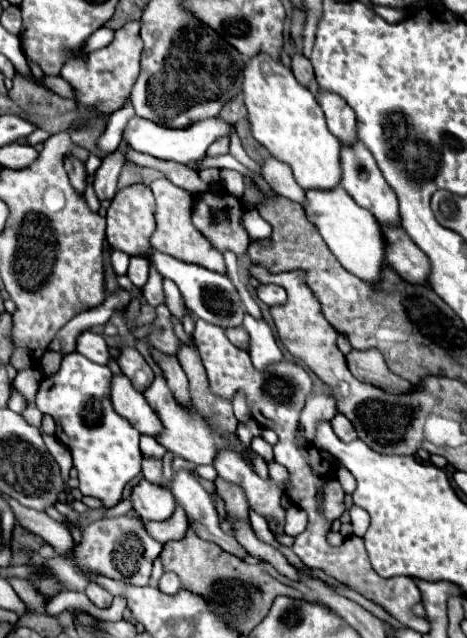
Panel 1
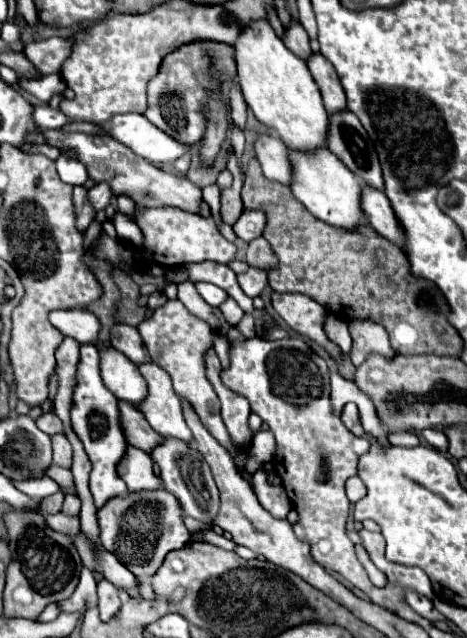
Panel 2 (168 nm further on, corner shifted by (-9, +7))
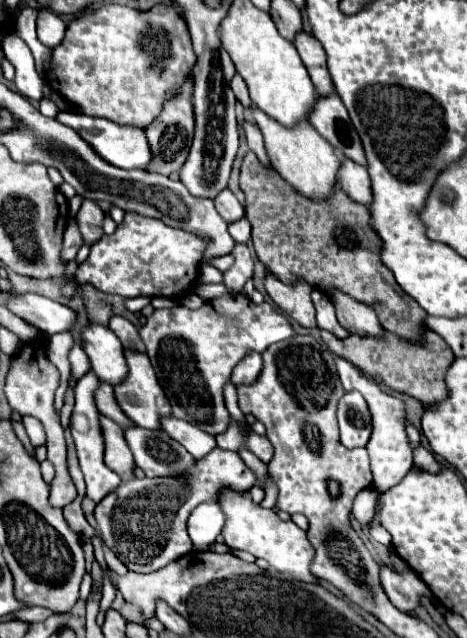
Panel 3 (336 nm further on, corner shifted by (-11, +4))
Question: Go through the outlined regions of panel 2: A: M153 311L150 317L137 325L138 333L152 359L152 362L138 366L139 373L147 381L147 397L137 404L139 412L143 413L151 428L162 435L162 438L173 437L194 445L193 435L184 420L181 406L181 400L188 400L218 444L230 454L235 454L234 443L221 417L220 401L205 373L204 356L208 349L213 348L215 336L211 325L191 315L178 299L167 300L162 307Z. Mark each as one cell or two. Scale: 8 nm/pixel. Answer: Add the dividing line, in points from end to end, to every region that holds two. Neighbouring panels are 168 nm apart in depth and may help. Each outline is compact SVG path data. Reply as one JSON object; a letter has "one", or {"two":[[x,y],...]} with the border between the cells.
{"A":{"two":[[152,362],[158,364],[170,377],[173,390],[180,400]]}}

